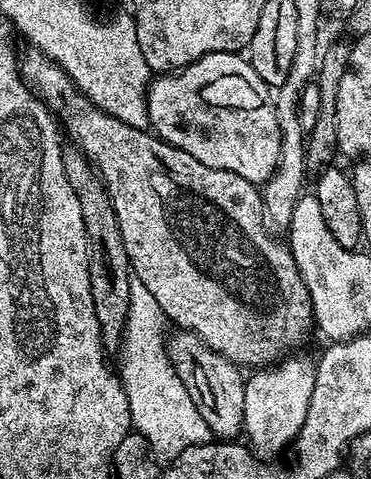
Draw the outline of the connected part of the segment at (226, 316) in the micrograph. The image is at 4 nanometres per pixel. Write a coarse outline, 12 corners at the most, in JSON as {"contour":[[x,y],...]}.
{"contour":[[34,47],[133,278],[242,369],[315,326],[261,190],[124,125]]}

